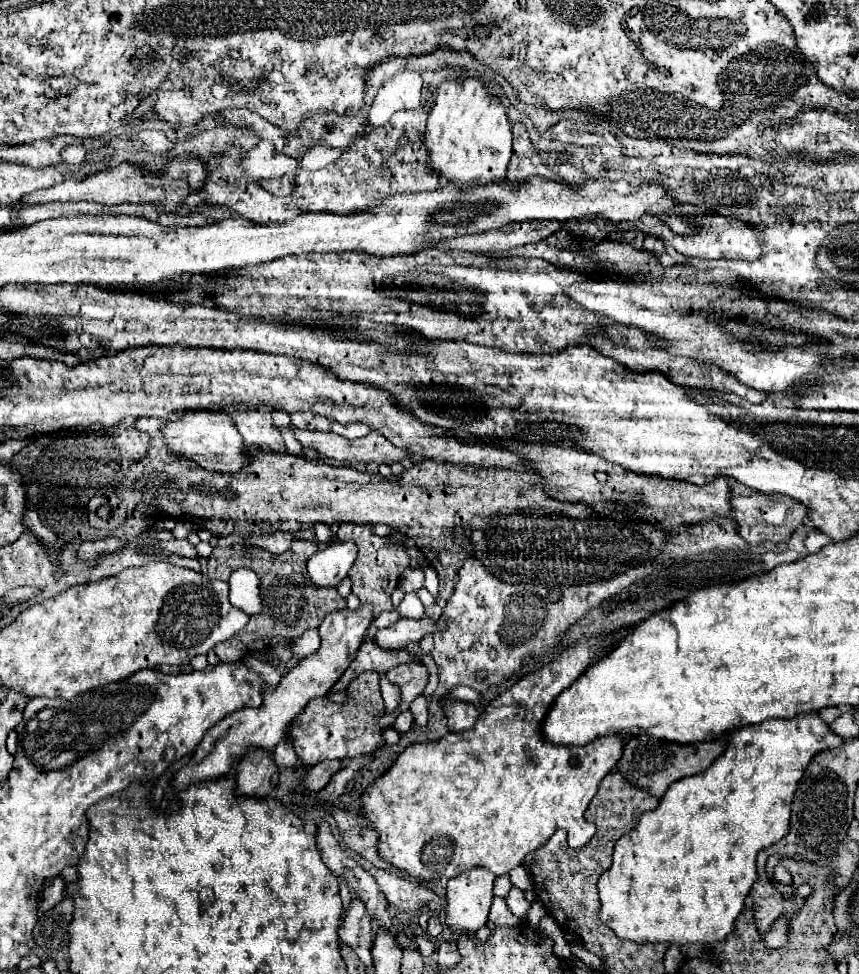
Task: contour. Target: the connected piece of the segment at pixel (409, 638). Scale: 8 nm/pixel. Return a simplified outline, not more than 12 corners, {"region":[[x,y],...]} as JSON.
{"region":[[443,618],[399,620],[379,628],[373,642],[399,650],[443,628]]}

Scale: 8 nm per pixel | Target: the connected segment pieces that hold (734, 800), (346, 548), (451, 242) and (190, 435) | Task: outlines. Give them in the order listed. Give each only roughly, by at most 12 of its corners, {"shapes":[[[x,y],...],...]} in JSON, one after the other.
{"shapes":[[[815,712],[733,730],[617,840],[599,918],[717,944],[789,832]],[[335,542],[307,560],[317,588],[333,588],[357,558],[351,542]],[[527,220],[447,238],[443,250],[509,252],[559,232],[559,220]],[[189,412],[161,426],[173,456],[213,472],[247,464],[223,412]]]}

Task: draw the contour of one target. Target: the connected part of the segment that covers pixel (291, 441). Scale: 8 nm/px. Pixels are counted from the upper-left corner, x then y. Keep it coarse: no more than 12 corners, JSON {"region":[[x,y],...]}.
{"region":[[289,426],[280,428],[288,453],[299,456],[302,446]]}

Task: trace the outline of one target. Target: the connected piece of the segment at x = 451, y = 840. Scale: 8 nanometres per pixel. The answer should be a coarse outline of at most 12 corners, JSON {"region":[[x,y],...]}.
{"region":[[581,638],[475,728],[411,744],[359,798],[417,880],[503,876],[583,818],[623,736],[553,746]]}

